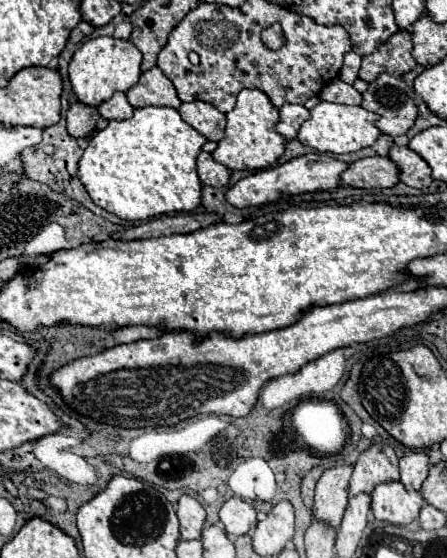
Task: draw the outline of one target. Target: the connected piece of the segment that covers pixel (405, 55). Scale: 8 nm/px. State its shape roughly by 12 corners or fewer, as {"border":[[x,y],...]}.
{"border":[[397,31],[363,57],[359,79],[381,73],[401,77],[417,61],[411,35]]}

